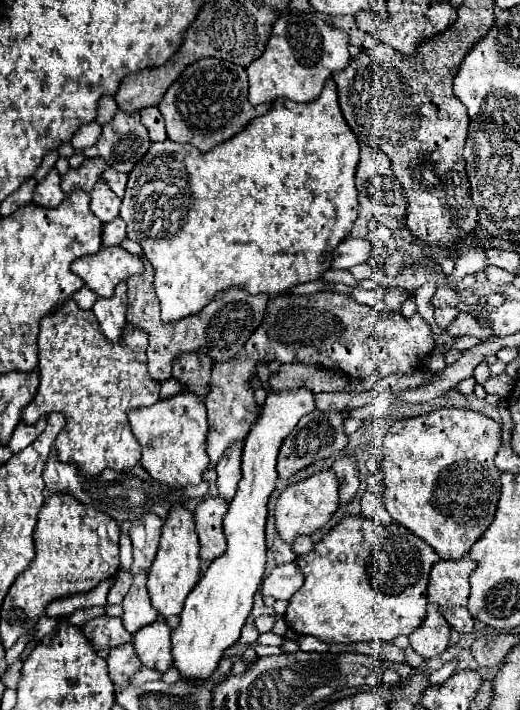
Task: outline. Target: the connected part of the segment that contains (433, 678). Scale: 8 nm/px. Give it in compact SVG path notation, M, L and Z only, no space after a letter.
M457 660L453 662L447 662L439 670L433 672L429 676L429 681L432 684L441 684L444 683L457 669Z

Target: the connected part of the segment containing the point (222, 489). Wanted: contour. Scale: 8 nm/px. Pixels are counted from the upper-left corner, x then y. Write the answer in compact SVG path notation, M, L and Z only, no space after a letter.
M235 441L233 445L229 445L227 451L223 453L221 461L215 467L215 471L219 475L219 479L217 479L219 495L225 501L231 501L235 497L235 487L241 479L241 449L243 449L243 441Z

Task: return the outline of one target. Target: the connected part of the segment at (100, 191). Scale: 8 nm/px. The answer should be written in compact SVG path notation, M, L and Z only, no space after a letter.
M97 181L91 195L91 211L99 217L101 223L109 223L119 215L121 199L109 189L105 181Z

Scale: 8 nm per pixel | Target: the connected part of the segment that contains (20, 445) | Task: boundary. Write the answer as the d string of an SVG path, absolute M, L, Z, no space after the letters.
M41 419L37 425L25 425L23 421L17 425L17 429L13 431L11 435L11 441L9 441L9 447L17 453L21 449L25 449L27 445L31 445L31 441L45 429L45 419Z

